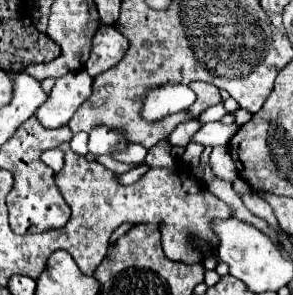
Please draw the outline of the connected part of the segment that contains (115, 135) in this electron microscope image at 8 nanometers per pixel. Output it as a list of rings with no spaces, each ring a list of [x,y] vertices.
[[[95,125],[89,131],[89,153],[99,157],[99,155],[113,155],[115,151],[125,151],[129,145],[129,137],[113,127],[105,125]]]

